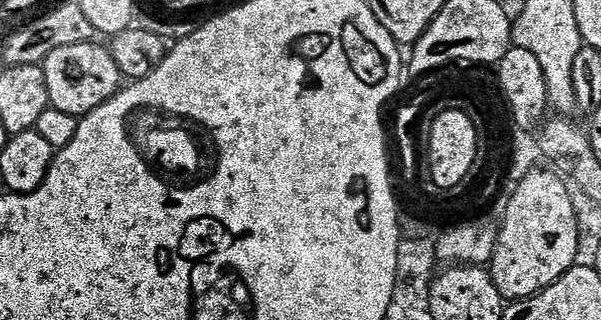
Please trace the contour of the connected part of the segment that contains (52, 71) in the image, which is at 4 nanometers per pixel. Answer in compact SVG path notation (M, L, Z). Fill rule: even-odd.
M90 42L61 46L45 57L41 63L45 86L49 86L50 107L78 118L87 116L97 106L109 102L121 87L121 75L110 47Z

